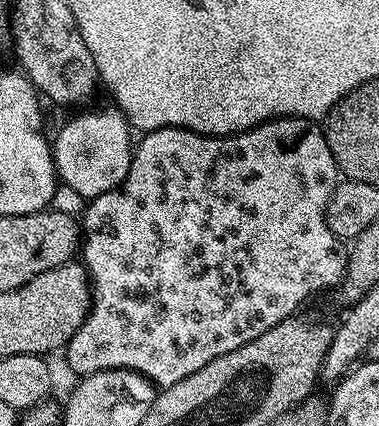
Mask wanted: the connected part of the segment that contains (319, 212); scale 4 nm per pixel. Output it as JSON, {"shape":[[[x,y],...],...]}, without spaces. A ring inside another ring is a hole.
{"shape":[[[275,117],[271,121],[262,121],[260,125],[246,129],[243,133],[231,133],[227,137],[206,137],[203,133],[194,133],[192,129],[178,129],[177,127],[152,129],[144,132],[140,137],[143,138],[140,141],[138,138],[131,154],[129,175],[125,175],[125,179],[113,191],[105,191],[105,195],[90,198],[81,213],[81,264],[87,270],[87,276],[90,278],[91,311],[85,321],[81,323],[79,330],[67,342],[65,354],[67,353],[67,365],[75,372],[75,375],[86,375],[106,369],[131,369],[133,372],[146,377],[152,385],[160,390],[165,390],[173,383],[181,383],[181,379],[185,379],[185,375],[193,375],[193,371],[201,371],[201,367],[205,367],[205,363],[213,363],[213,359],[217,359],[221,355],[229,355],[229,351],[237,351],[237,347],[245,347],[245,343],[257,339],[257,335],[265,335],[265,331],[269,331],[269,327],[277,327],[277,323],[281,323],[286,317],[296,316],[300,312],[299,305],[305,304],[314,293],[319,293],[322,289],[334,290],[341,277],[341,253],[339,257],[341,241],[340,238],[333,235],[333,231],[329,231],[327,226],[327,204],[341,174],[339,168],[335,165],[333,151],[329,151],[327,136],[323,134],[322,128],[316,122],[309,121],[305,117]]]}

